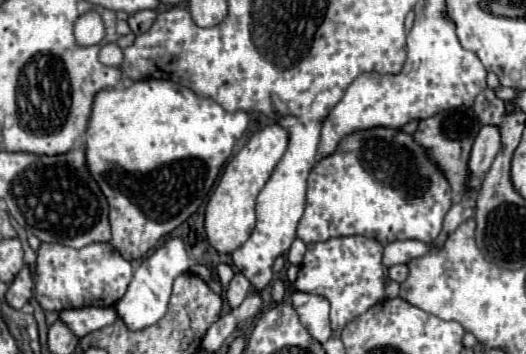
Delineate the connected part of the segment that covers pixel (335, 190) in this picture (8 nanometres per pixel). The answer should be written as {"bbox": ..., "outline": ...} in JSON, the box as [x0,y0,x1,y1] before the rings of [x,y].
{"bbox":[297,128,451,246],"outline":[[[393,128],[361,130],[345,136],[335,154],[321,158],[313,166],[297,238],[313,244],[337,236],[365,234],[383,246],[409,238],[431,242],[441,232],[451,198],[447,178],[413,136]]]}

